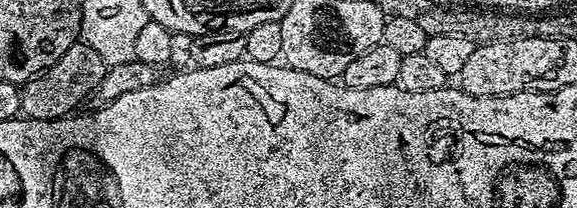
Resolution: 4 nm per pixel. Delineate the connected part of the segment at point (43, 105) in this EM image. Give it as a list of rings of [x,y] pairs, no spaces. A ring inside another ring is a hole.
[[[75,41],[56,63],[52,63],[52,67],[37,73],[32,80],[21,86],[21,116],[31,121],[58,121],[62,117],[71,116],[79,108],[77,105],[93,94],[96,83],[104,79],[107,68],[104,59],[100,59],[100,55],[96,55],[96,51],[92,51],[92,47],[88,47],[85,41]]]

